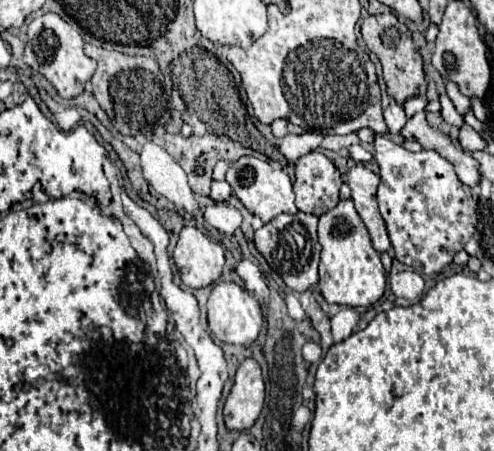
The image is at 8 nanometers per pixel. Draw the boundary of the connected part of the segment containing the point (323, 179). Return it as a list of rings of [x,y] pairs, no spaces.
[[[312,150],[298,158],[294,168],[296,208],[314,216],[332,210],[340,200],[338,192],[342,186],[342,176],[336,166],[322,152]]]

